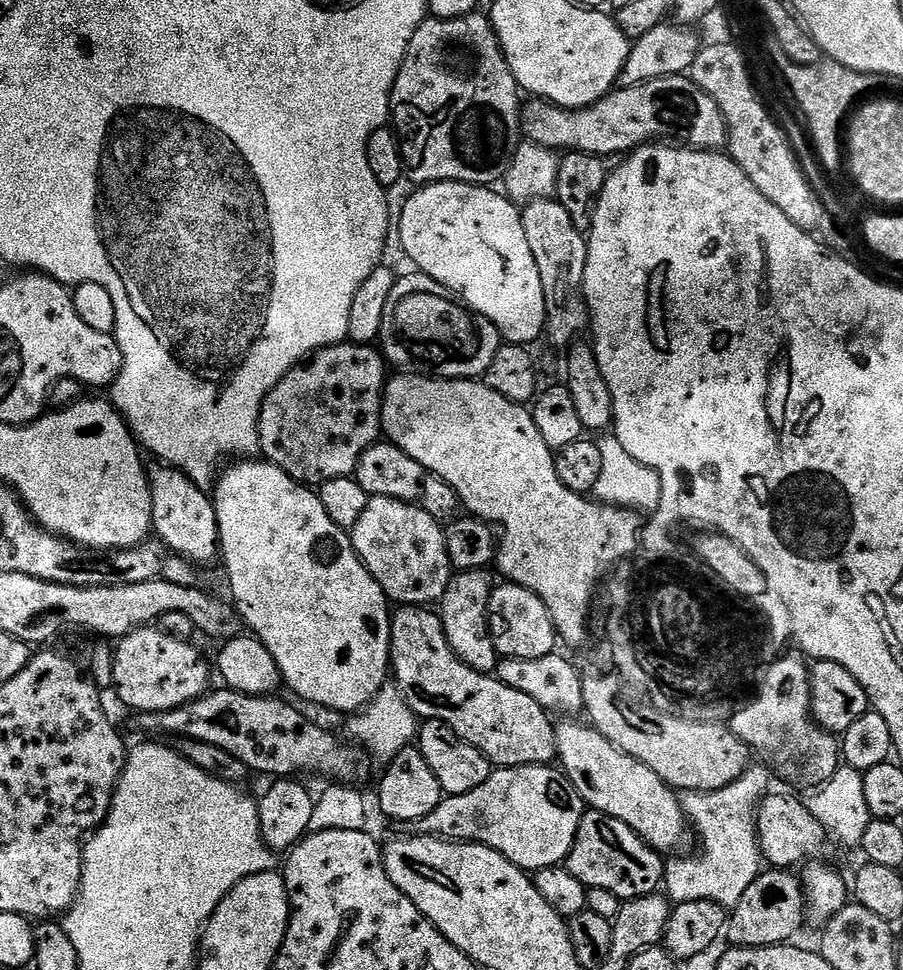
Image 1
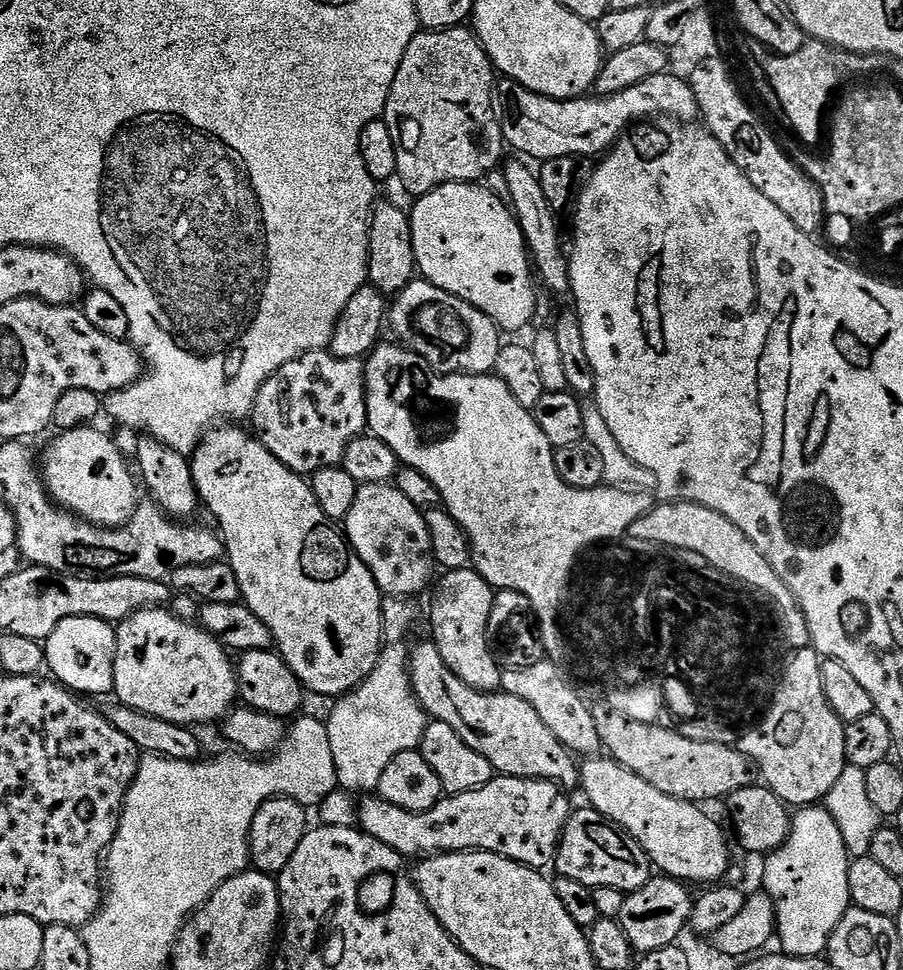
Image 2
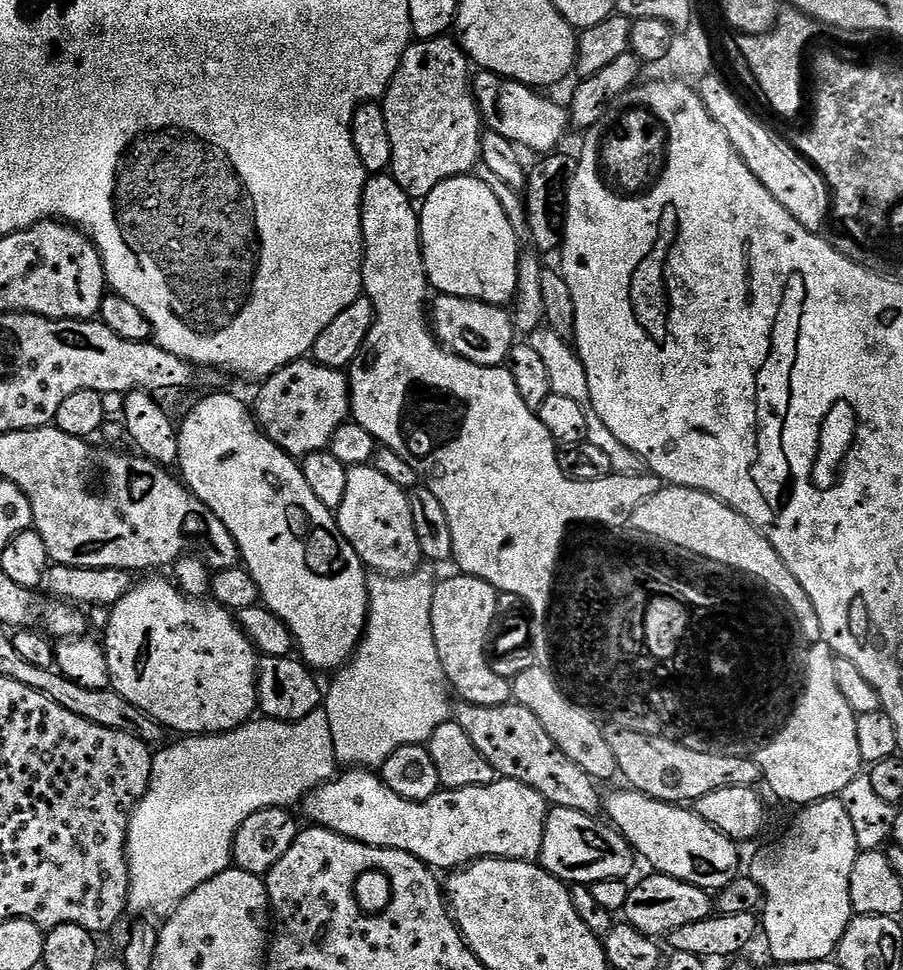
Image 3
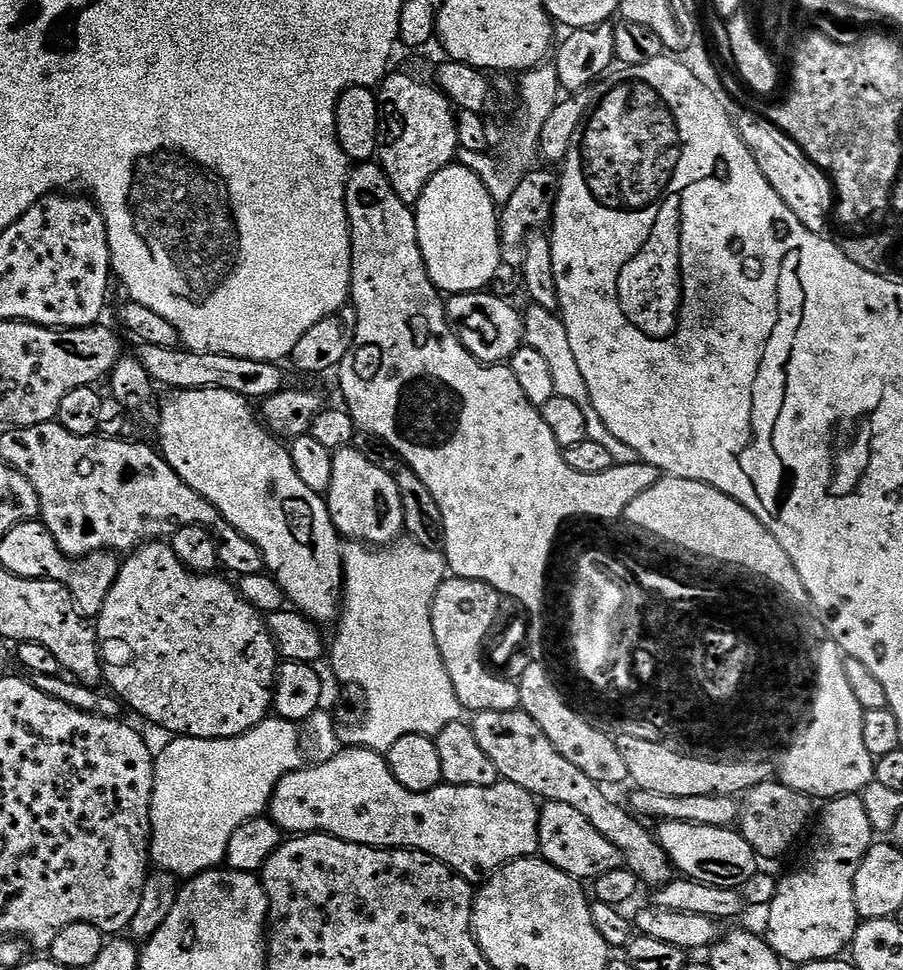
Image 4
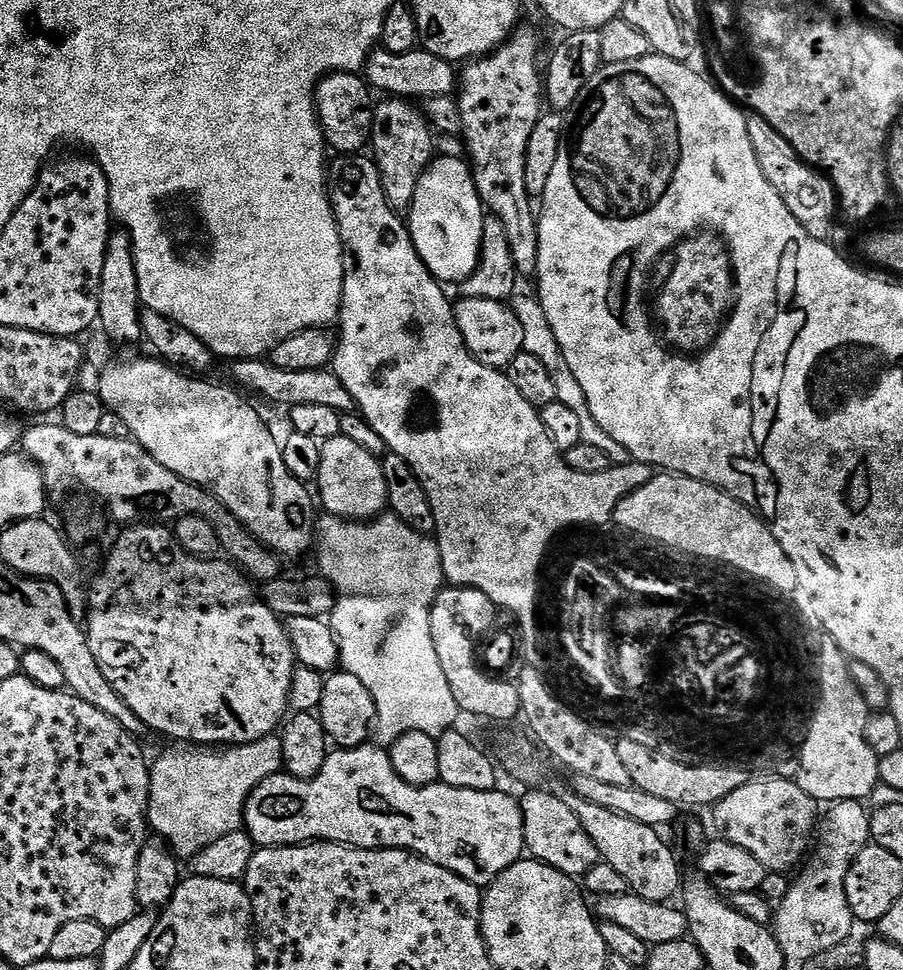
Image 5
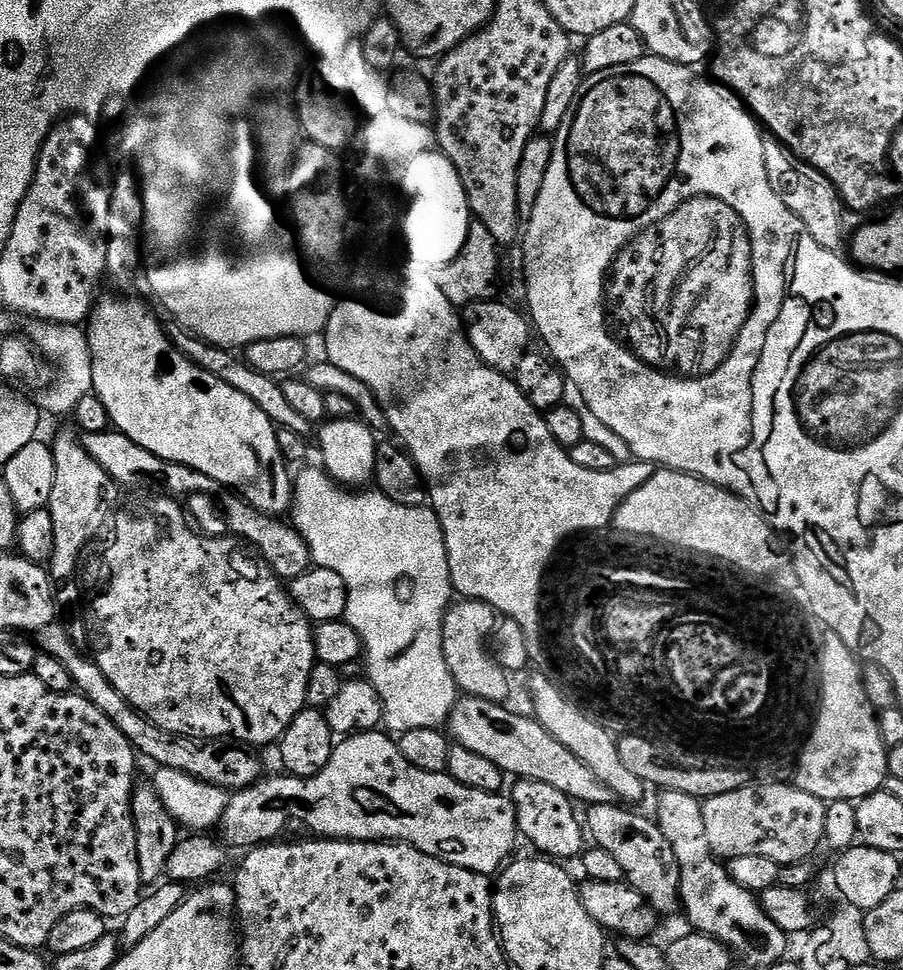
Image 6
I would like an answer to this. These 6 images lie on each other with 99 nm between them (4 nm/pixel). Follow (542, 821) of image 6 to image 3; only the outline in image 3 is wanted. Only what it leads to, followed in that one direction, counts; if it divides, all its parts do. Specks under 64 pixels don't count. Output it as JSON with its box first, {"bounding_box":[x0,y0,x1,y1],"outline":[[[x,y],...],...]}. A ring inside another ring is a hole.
{"bounding_box":[538,807,638,886],"outline":[[[549,807],[542,834],[542,850],[538,857],[540,867],[569,886],[591,886],[594,882],[628,878],[632,867],[636,862],[638,864],[632,845],[615,828],[601,820],[573,808]]]}

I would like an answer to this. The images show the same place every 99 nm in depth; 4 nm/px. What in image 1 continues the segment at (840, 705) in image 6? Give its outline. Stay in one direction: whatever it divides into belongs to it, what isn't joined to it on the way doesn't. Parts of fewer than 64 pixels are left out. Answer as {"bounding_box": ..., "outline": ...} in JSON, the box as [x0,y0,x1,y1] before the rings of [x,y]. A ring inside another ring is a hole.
{"bounding_box":[736,655,842,790],"outline":[[[792,655],[781,656],[776,668],[769,670],[768,680],[764,680],[762,686],[762,699],[736,716],[736,732],[748,740],[747,748],[752,749],[760,760],[765,760],[763,763],[775,779],[777,776],[796,788],[816,790],[841,766],[842,753],[837,737],[825,732],[813,720],[808,693],[810,668],[803,655]]]}

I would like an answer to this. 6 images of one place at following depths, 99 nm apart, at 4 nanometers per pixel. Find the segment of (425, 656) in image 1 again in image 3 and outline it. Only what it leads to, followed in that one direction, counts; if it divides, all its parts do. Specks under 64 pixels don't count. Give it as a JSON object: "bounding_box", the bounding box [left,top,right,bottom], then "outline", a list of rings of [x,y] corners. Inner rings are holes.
{"bounding_box":[454,702,602,816],"outline":[[[515,702],[500,706],[461,703],[459,707],[454,712],[456,723],[470,734],[470,742],[482,750],[482,758],[486,758],[503,779],[516,780],[538,790],[549,805],[557,808],[573,808],[587,816],[596,816],[599,808],[601,811],[602,800],[596,797],[597,785],[592,776],[586,774],[582,766],[574,766],[574,762],[558,750],[554,738],[542,730],[542,722],[538,722],[530,710]]]}

